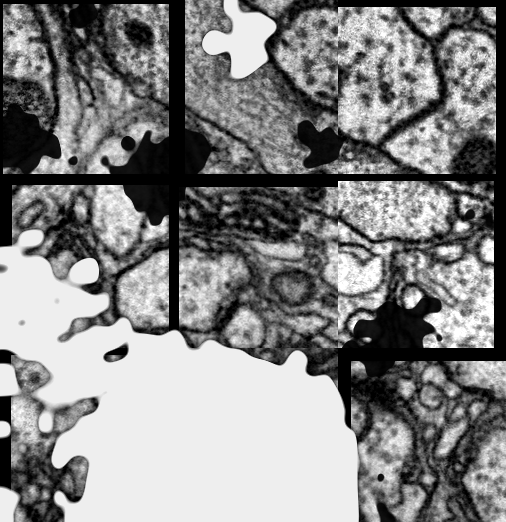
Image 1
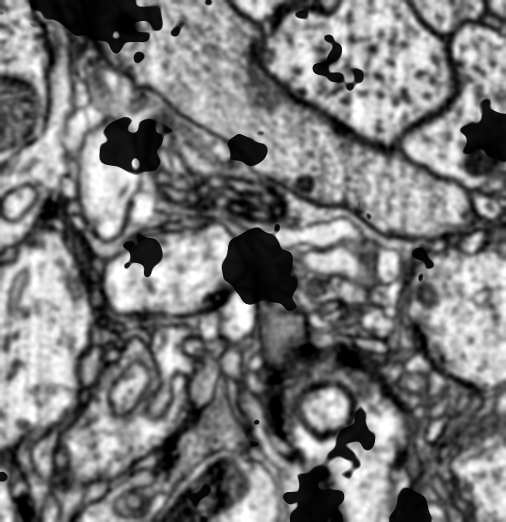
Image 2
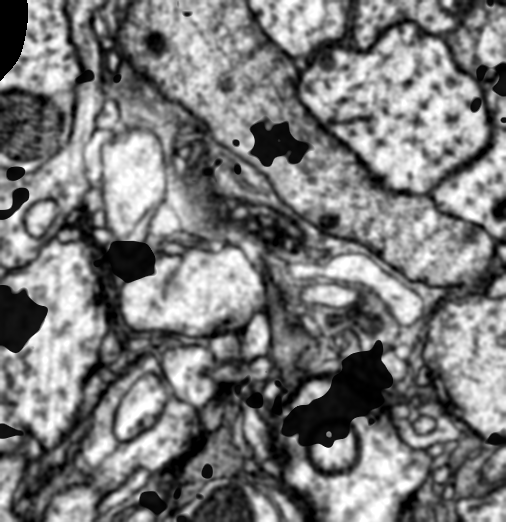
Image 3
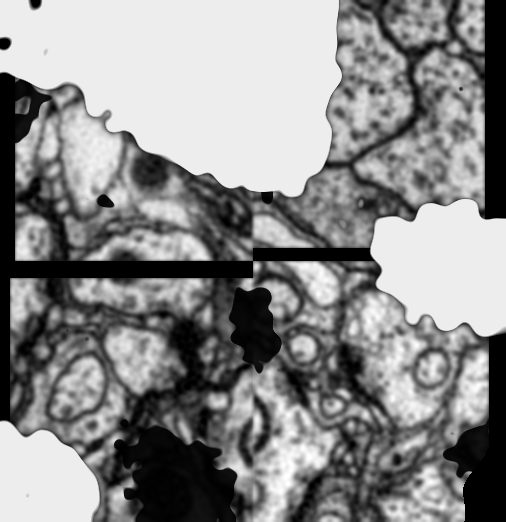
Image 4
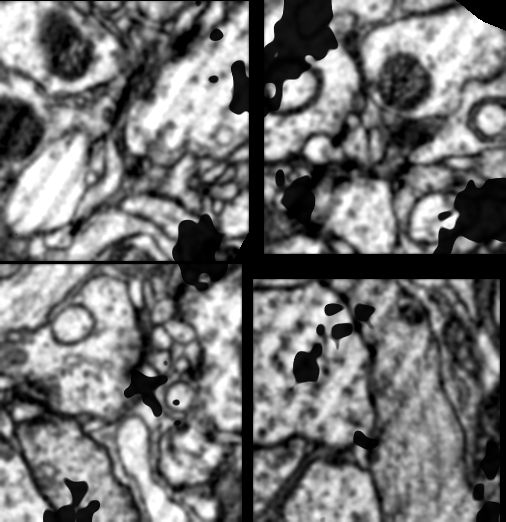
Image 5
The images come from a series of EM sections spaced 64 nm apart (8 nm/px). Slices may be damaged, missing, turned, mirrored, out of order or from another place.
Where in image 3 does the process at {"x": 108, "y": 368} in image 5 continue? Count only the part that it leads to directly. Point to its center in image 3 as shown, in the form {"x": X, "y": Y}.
{"x": 487, "y": 339}

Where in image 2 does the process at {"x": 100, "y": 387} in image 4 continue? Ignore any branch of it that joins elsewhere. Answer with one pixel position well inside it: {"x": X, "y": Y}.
{"x": 134, "y": 383}

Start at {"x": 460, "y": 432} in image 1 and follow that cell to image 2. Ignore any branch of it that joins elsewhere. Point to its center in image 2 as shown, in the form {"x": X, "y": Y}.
{"x": 436, "y": 429}

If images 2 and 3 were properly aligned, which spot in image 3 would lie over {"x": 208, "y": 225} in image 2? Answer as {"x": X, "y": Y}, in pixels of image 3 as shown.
{"x": 229, "y": 253}

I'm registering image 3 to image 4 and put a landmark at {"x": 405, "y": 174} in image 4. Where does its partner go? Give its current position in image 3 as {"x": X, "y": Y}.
{"x": 486, "y": 204}

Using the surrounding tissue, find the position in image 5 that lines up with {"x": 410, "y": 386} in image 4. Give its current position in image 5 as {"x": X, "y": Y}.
{"x": 99, "y": 316}

